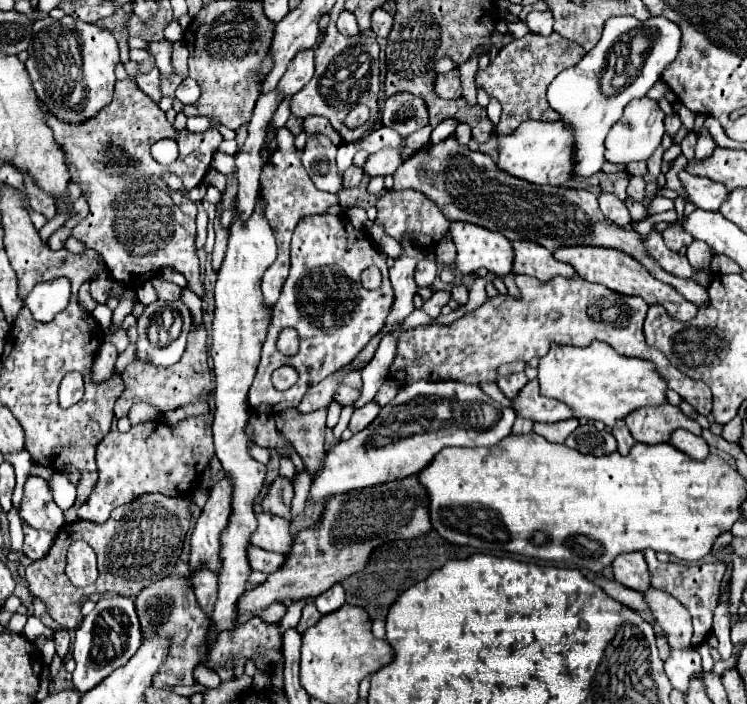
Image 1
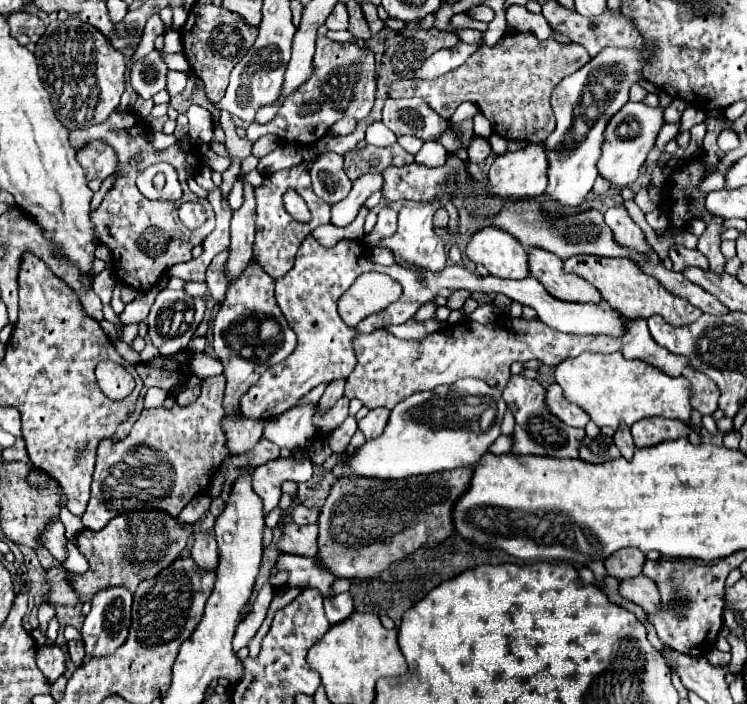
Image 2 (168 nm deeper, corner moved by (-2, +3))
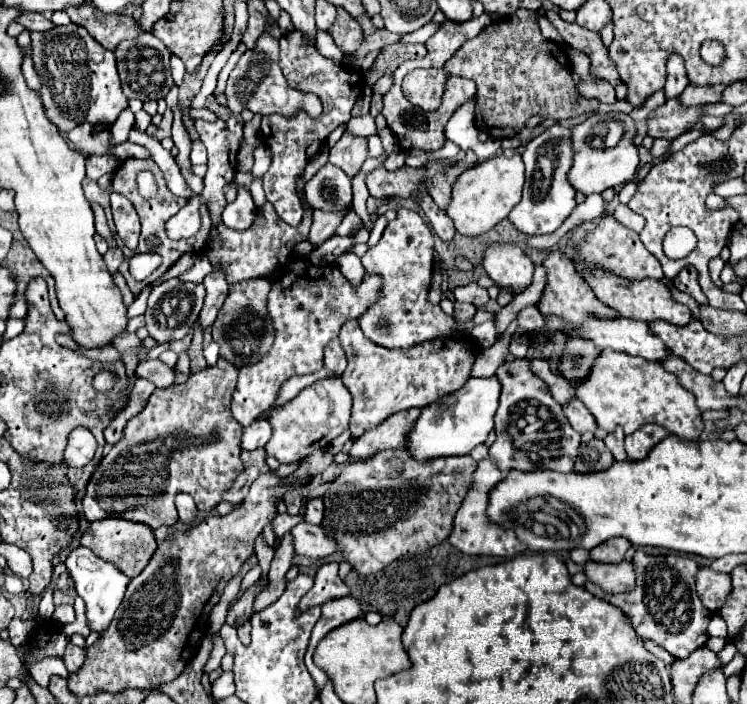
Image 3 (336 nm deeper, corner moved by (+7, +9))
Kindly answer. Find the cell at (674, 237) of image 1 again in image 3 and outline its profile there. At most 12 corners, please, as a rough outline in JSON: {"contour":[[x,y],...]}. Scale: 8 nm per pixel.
{"contour":[[680,271],[674,279],[678,291],[684,291],[702,305],[708,303],[698,273]]}

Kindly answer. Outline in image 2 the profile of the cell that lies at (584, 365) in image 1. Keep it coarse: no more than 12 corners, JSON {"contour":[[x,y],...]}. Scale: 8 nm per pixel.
{"contour":[[619,351],[555,367],[597,427],[691,417],[689,381]]}

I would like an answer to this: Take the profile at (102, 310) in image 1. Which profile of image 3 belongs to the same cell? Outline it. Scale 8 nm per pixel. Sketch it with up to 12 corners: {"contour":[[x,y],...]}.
{"contour":[[152,287],[140,293],[128,307],[130,317],[144,315],[148,293]]}

